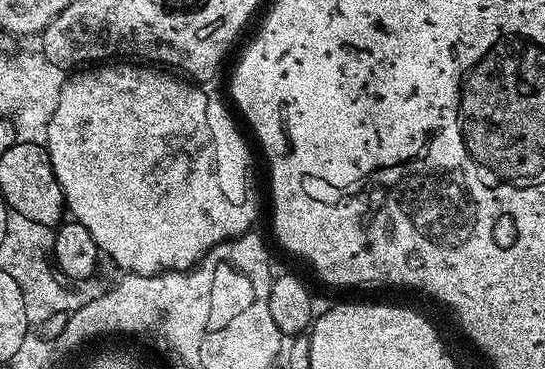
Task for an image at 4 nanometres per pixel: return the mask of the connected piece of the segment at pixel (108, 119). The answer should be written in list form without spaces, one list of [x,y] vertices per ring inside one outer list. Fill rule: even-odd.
[[[107,65],[107,74],[92,74],[89,68],[72,73],[75,75],[71,74],[59,90],[60,103],[57,104],[57,110],[45,123],[47,130],[45,145],[47,155],[51,158],[53,172],[63,189],[63,201],[70,217],[85,228],[89,228],[89,236],[93,236],[100,251],[106,257],[108,254],[120,266],[120,271],[128,274],[166,274],[168,270],[189,270],[192,266],[197,266],[215,246],[248,233],[254,227],[251,225],[254,224],[259,210],[255,207],[255,194],[251,191],[251,154],[247,151],[247,142],[243,139],[242,132],[235,127],[235,122],[227,115],[226,108],[217,99],[210,98],[203,88],[190,81],[180,80],[170,73],[160,72],[155,68],[143,69],[147,70],[132,68],[129,74],[115,74],[115,70],[111,70]],[[115,82],[129,83],[131,85],[129,93],[123,94],[123,90],[111,90]]]

